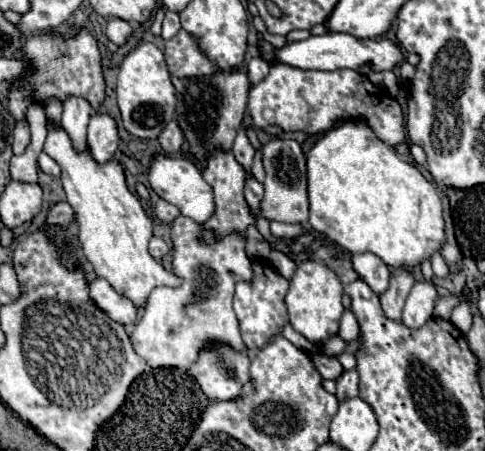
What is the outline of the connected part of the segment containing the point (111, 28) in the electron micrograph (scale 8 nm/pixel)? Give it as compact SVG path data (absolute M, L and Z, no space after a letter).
M111 19L107 23L107 37L109 41L113 41L115 45L123 45L131 35L131 25L123 19Z

